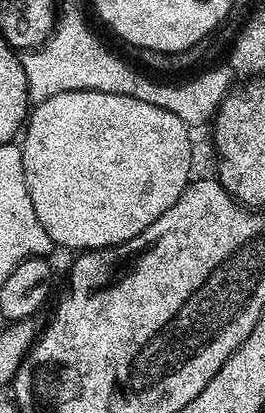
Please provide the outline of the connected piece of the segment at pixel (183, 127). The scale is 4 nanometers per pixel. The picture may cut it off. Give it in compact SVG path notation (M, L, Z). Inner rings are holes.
M70 91L69 93L57 93L57 97L49 97L45 101L34 104L29 118L22 132L21 150L23 152L23 168L25 169L25 181L29 189L29 197L33 201L33 213L37 213L37 221L49 233L52 244L56 248L72 247L72 252L82 253L84 251L100 251L102 247L122 247L133 237L137 237L165 209L169 209L181 197L181 193L192 182L191 175L191 135L187 124L181 121L169 109L161 109L157 105L149 105L149 101L137 101L133 97L114 95L113 93L101 93L100 91Z

